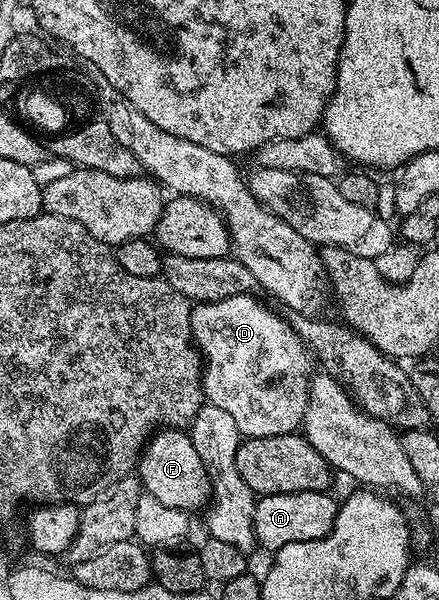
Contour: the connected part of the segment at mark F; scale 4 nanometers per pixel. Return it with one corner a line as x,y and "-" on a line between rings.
163,428
148,438
139,456
137,477
145,493
169,508
194,512
203,505
204,509
213,498
207,465
201,460
190,433
179,428

